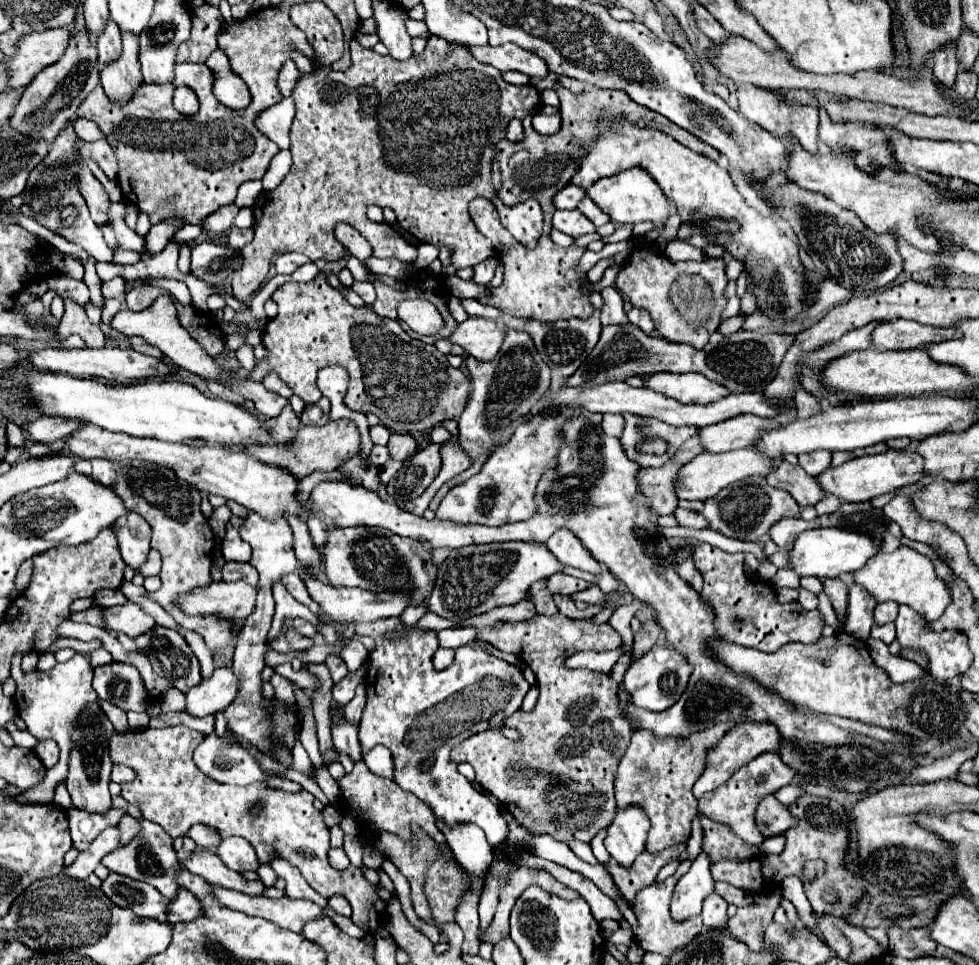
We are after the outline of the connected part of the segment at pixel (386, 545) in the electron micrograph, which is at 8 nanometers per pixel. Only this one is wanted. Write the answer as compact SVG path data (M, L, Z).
M346 527L346 529L330 529L328 543L322 547L326 577L334 587L360 587L372 593L384 591L406 591L410 593L410 605L422 605L430 595L430 589L436 581L436 565L432 563L432 547L422 541L414 541L410 537L400 537L382 527Z

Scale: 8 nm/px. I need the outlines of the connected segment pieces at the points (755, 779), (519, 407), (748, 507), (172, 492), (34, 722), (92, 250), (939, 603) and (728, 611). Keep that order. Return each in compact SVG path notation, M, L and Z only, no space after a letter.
M762 753L756 759L752 759L750 763L746 763L742 769L738 769L738 773L734 773L724 785L706 793L698 803L698 813L702 813L708 819L730 825L732 831L742 841L758 847L764 841L762 833L756 827L756 821L754 821L754 811L758 807L758 801L762 801L762 797L778 791L780 787L790 785L792 779L794 779L794 771L788 765L784 765L776 753Z
M508 331L502 349L498 351L498 355L484 363L484 361L476 361L474 357L466 357L466 367L470 371L470 379L472 379L472 395L470 401L464 409L464 413L458 419L458 439L462 449L466 449L466 455L472 457L472 467L466 469L464 473L456 475L454 479L450 479L444 487L440 487L440 491L436 493L436 497L430 503L430 509L436 511L442 497L458 483L464 483L466 479L470 479L470 475L478 473L480 467L486 463L492 447L500 441L502 431L498 429L506 429L506 425L518 421L518 417L526 417L526 413L536 411L538 403L542 401L542 395L546 395L548 387L550 387L550 367L546 363L542 363L542 359L538 357L538 351L534 347L534 343L530 341L528 333L522 331Z
M760 475L746 477L742 481L736 481L724 487L716 497L710 497L704 501L704 511L702 511L702 515L710 521L710 529L726 537L734 537L738 541L746 541L746 543L756 543L760 537L768 533L768 529L778 519L792 517L798 513L800 511L798 511L798 503L794 501L794 497L790 497L790 493L782 489L770 487L766 479Z
M92 459L90 477L100 485L114 489L114 493L118 493L124 505L130 511L142 515L152 527L152 547L158 549L162 555L162 589L148 593L148 597L154 599L160 607L164 607L164 611L170 613L182 629L200 633L210 651L236 647L240 631L238 634L231 632L235 624L233 621L214 615L188 615L178 605L180 597L188 595L196 587L206 587L212 581L212 557L206 555L206 549L212 541L212 529L208 525L208 519L200 511L200 491L194 489L194 485L190 485L188 481L178 479L172 469L144 461L118 463L106 459Z
M74 655L70 661L66 663L58 663L54 669L42 673L42 671L32 671L32 673L24 673L28 677L28 681L18 683L18 689L14 693L14 703L18 707L18 715L24 719L26 729L30 735L34 735L38 741L44 739L54 739L60 747L60 761L58 765L54 765L46 779L42 781L42 785L26 791L24 795L28 797L28 801L38 801L38 803L52 803L54 797L54 789L60 781L66 779L68 773L68 759L70 759L70 749L72 749L72 729L74 729L74 721L78 717L78 713L82 709L86 709L86 705L92 705L98 695L92 689L92 669L88 663L86 655Z
M70 119L70 121L66 121L66 127L58 133L58 137L52 143L44 161L40 165L36 165L34 171L30 173L28 185L22 193L24 203L20 207L20 213L26 217L32 217L40 225L62 235L64 239L80 245L96 261L112 261L112 251L106 247L102 231L90 219L90 213L86 209L86 201L78 193L78 185L76 185L76 179L78 179L78 165L76 165L78 145L76 145L76 141L78 141L78 137L74 131L74 119Z
M900 545L892 553L882 551L876 557L872 557L860 571L854 573L854 581L870 589L870 593L878 599L878 603L896 601L900 605L908 605L914 611L918 611L922 617L926 617L928 621L936 621L938 617L942 617L942 613L952 601L950 589L936 575L932 559L906 545Z
M698 545L694 547L694 563L704 577L702 597L716 613L714 627L722 639L742 647L762 649L764 653L774 653L790 641L814 643L822 637L824 619L820 611L806 611L798 601L780 605L772 583L768 587L768 581L744 573L744 553L726 553L712 545Z

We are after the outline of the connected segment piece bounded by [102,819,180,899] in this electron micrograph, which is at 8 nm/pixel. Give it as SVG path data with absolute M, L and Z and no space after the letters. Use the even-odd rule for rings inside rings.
M142 819L140 823L142 823L140 835L136 839L132 839L130 845L124 845L124 847L116 849L114 853L106 855L102 859L102 865L108 871L126 875L126 877L136 879L136 881L144 881L148 885L154 885L164 897L172 899L176 895L176 891L178 891L178 885L176 885L174 877L176 877L176 871L180 869L178 859L176 859L176 851L172 847L172 837L160 825L156 825L152 821Z

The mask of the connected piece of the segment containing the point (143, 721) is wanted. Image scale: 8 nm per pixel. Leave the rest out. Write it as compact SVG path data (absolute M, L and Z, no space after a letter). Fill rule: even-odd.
M128 713L128 725L132 731L146 729L148 727L148 715L146 713Z

